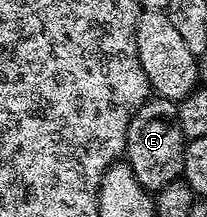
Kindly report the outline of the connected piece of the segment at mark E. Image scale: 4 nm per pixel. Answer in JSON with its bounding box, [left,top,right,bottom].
[124,97,186,190]

